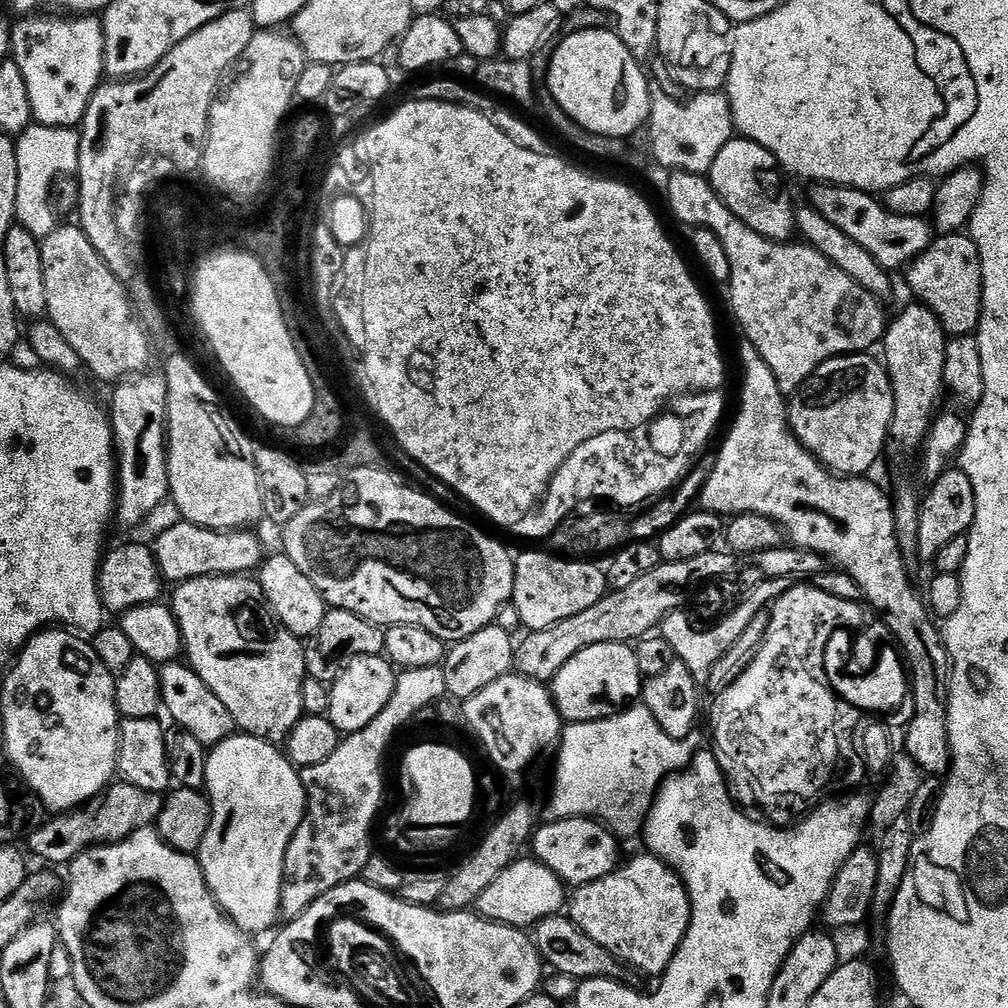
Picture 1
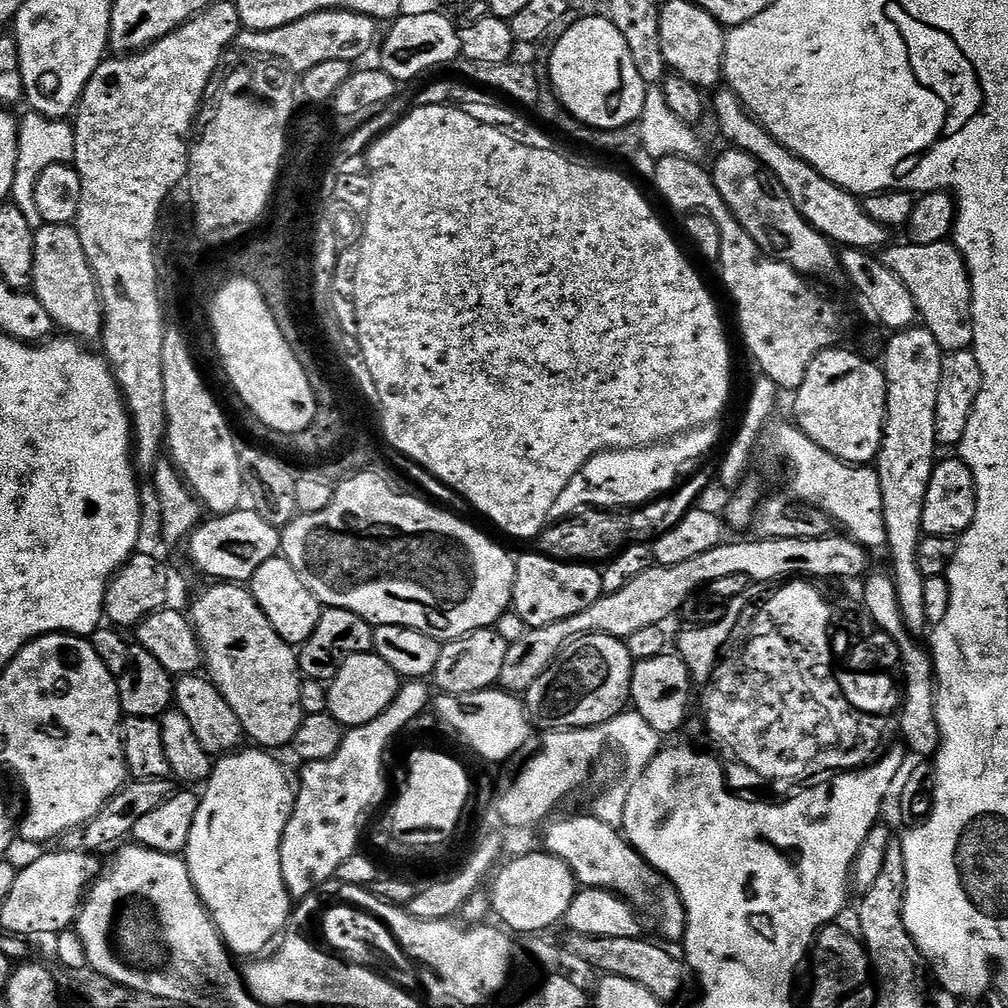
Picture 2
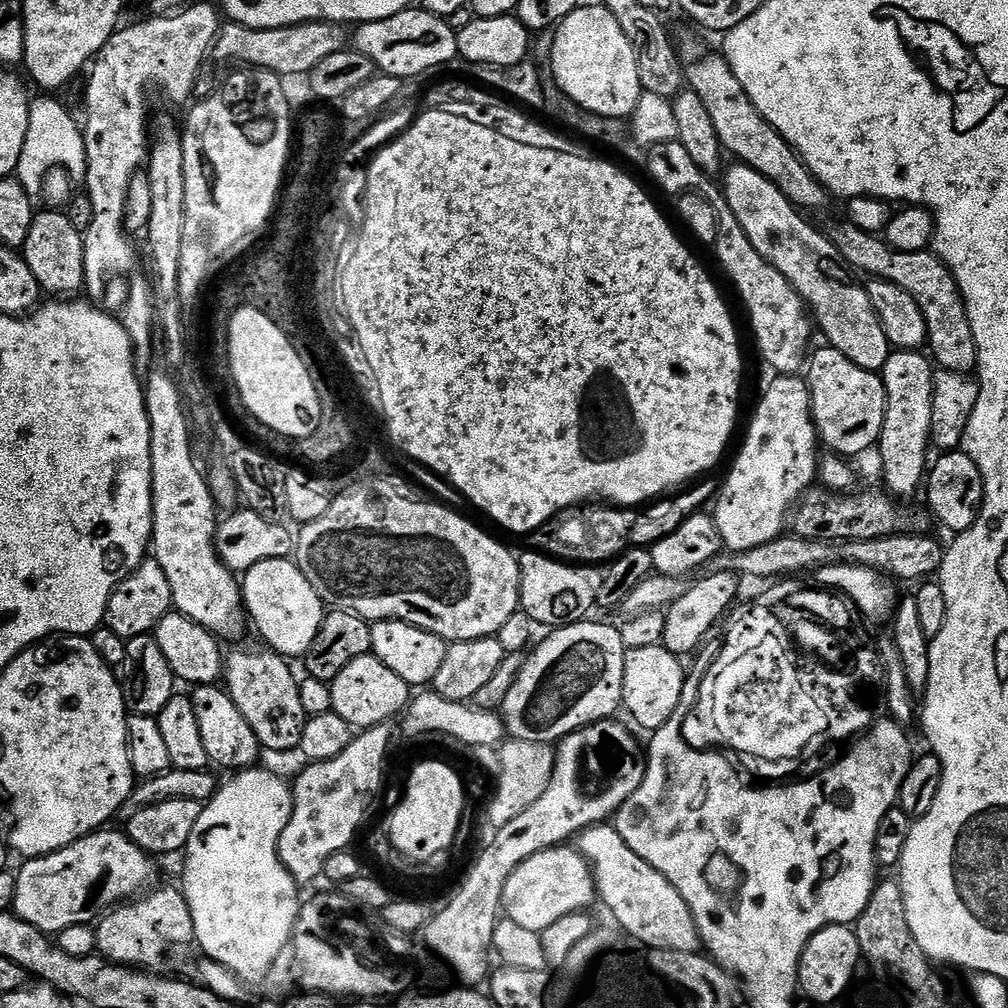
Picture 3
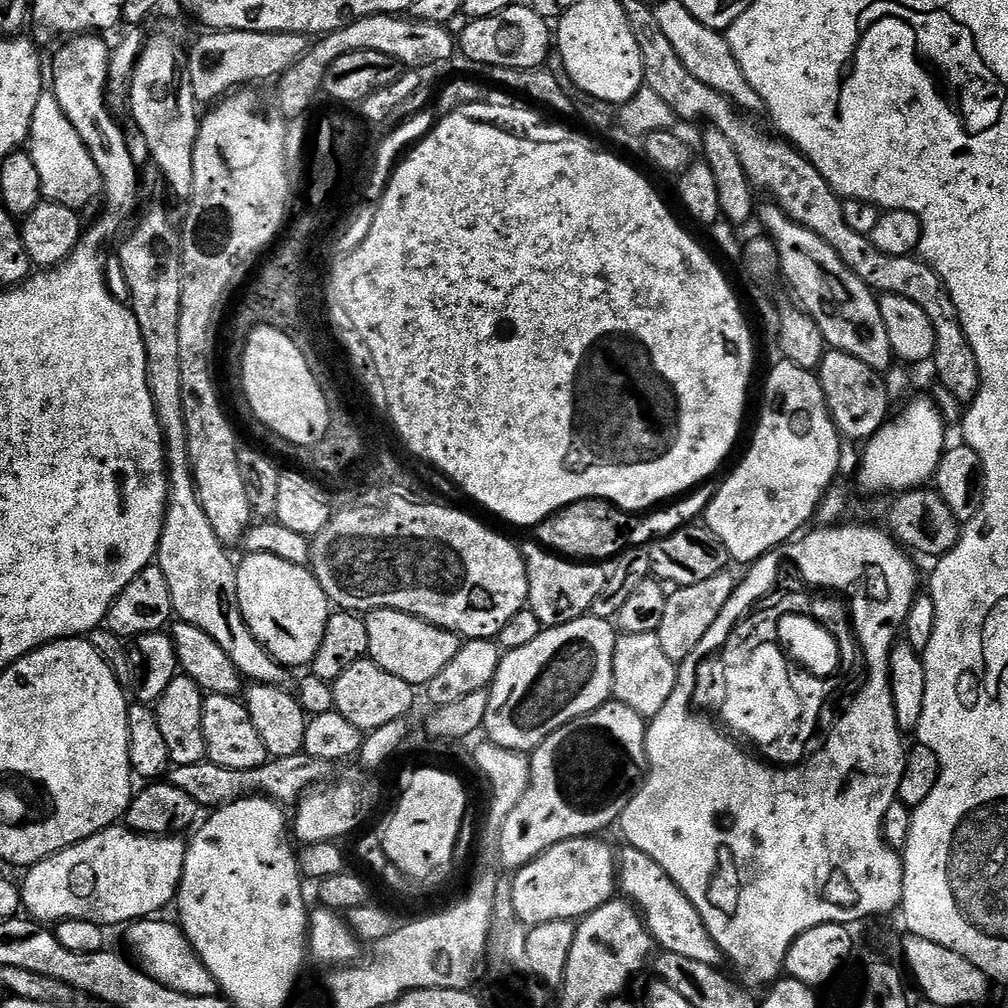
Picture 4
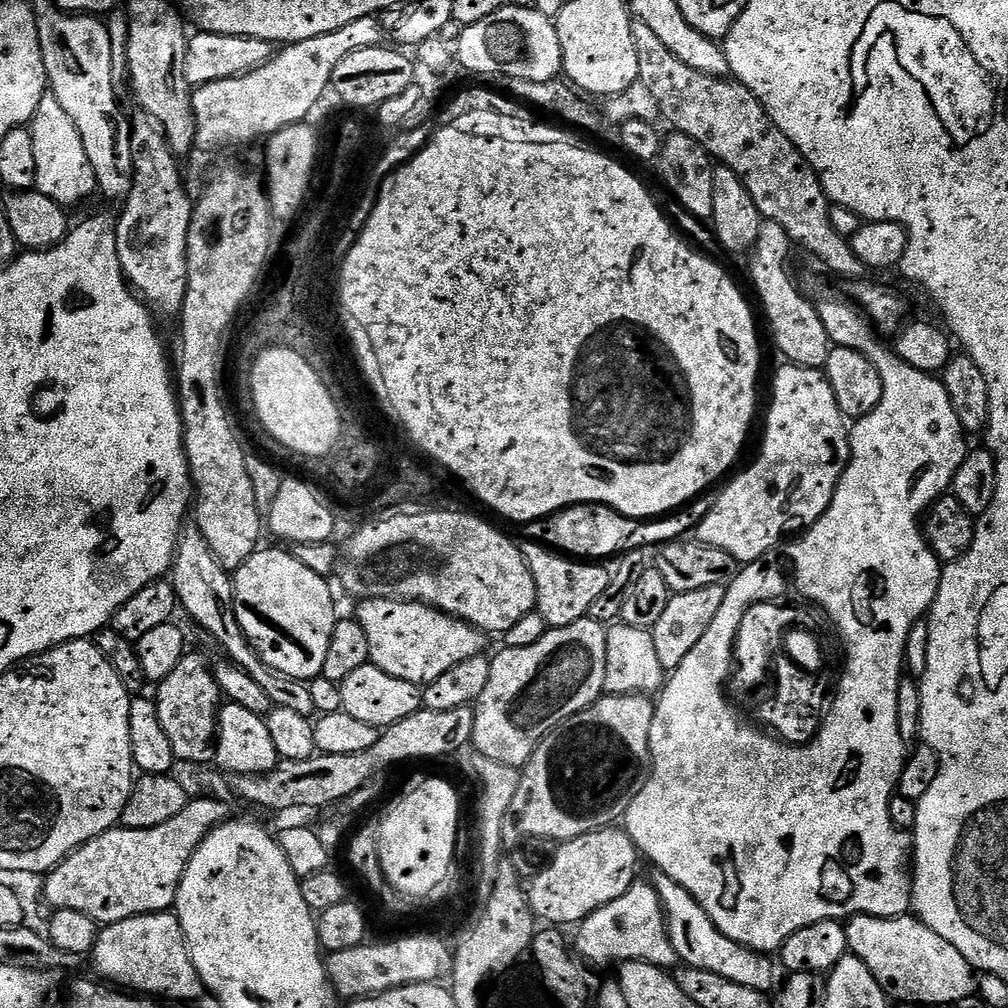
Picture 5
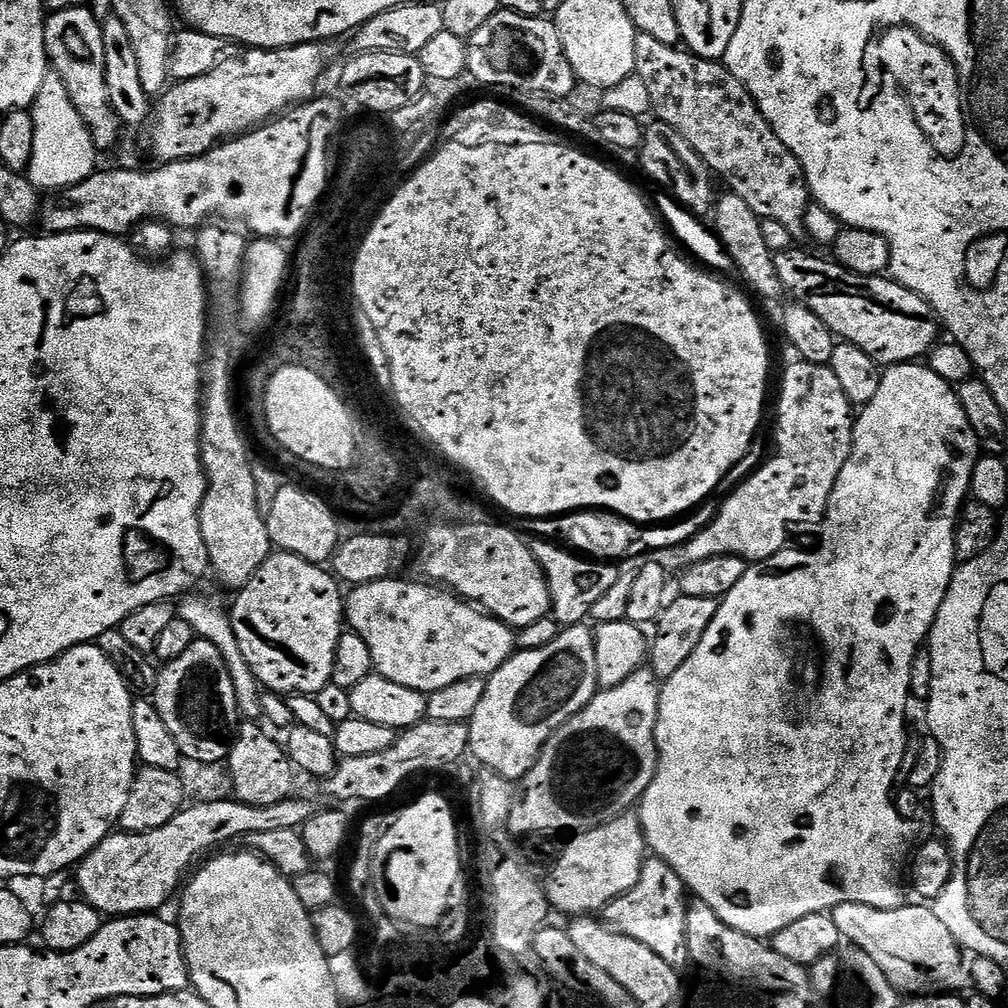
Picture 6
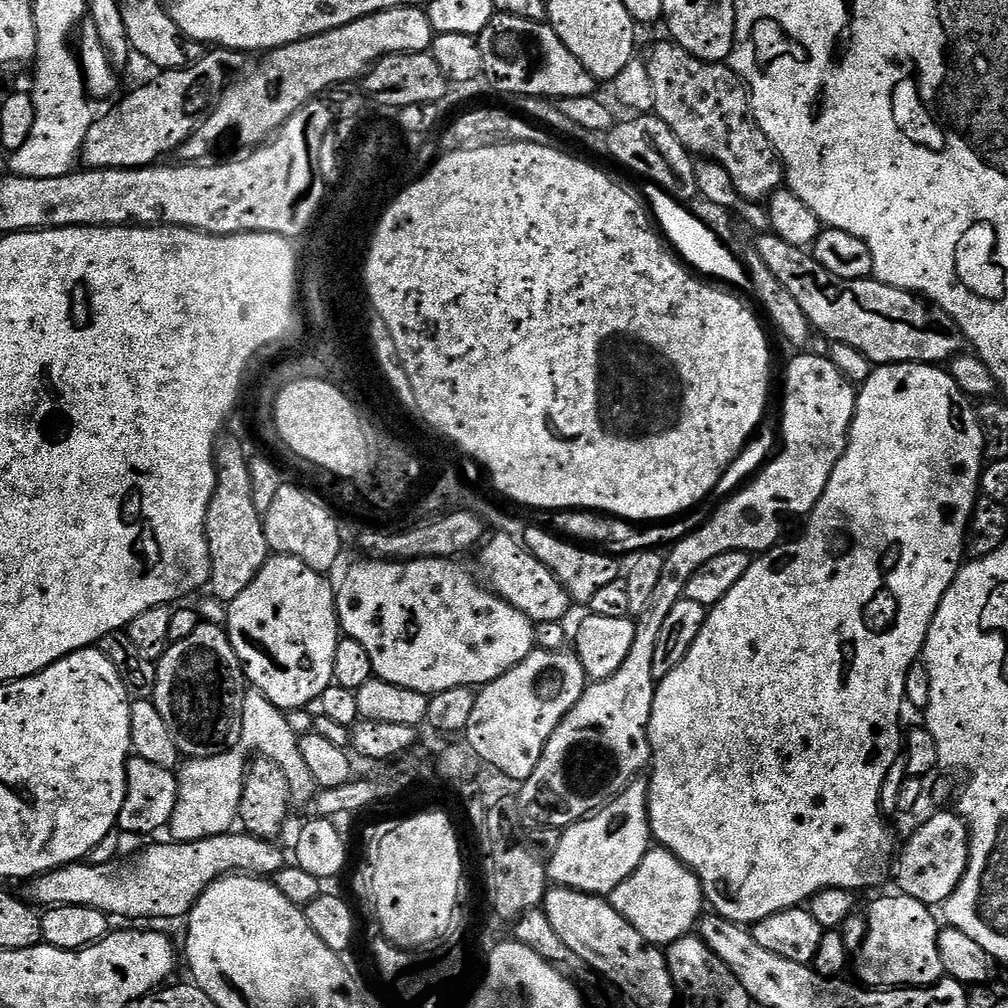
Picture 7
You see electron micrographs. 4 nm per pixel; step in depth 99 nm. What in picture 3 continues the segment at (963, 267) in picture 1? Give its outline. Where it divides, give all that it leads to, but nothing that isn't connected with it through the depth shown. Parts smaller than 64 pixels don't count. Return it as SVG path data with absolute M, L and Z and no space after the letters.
M841 222L830 232L830 239L849 269L865 272L868 278L902 286L902 290L918 302L918 310L922 310L922 318L926 318L927 351L941 369L967 374L976 372L978 346L974 342L974 330L970 330L964 299L958 290L958 282L954 282L954 274L938 259L935 251L894 250L887 240L871 236L847 222Z

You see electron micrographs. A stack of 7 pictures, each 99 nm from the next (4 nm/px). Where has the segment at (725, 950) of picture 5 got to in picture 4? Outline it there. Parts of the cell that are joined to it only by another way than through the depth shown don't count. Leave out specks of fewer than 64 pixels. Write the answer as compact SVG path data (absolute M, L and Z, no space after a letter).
M624 846L624 849L619 849L618 888L631 903L636 905L640 915L644 917L644 924L648 927L648 933L652 935L653 941L659 947L661 944L661 949L664 952L678 954L682 958L690 958L694 962L706 962L706 966L714 966L715 968L720 968L725 963L724 953L714 942L710 930L706 930L706 922L702 922L702 918L690 902L690 898L686 898L684 891L666 874L666 870L662 870L662 866L658 866L658 862L654 862L654 858L642 854L642 850L631 846Z

